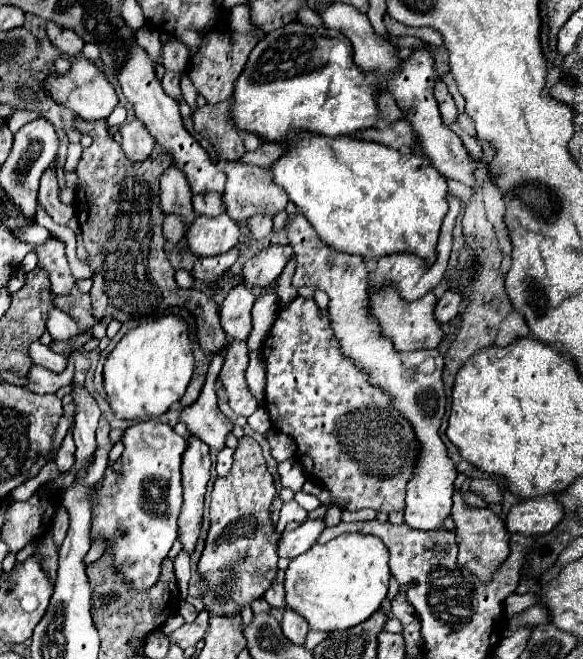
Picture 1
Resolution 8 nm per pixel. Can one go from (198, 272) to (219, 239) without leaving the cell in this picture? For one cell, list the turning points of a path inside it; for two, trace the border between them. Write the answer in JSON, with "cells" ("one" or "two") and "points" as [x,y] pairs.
{"cells":"two","points":[[198,258],[219,256],[220,254],[225,254],[228,250],[231,250],[232,248],[239,247]]}

